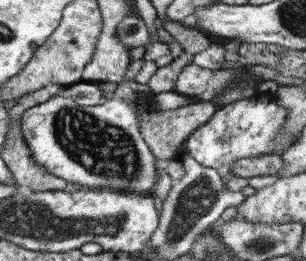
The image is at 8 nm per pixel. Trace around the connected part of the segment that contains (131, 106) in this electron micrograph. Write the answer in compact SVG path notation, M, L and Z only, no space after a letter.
M134 80L118 83L114 94L102 104L82 106L67 97L53 96L47 101L24 109L18 115L20 136L24 139L30 157L36 165L40 165L47 173L60 177L63 181L76 183L76 188L111 189L130 191L131 193L151 194L154 190L157 173L156 158L149 151L139 131L138 101L154 95L147 84L139 84Z

